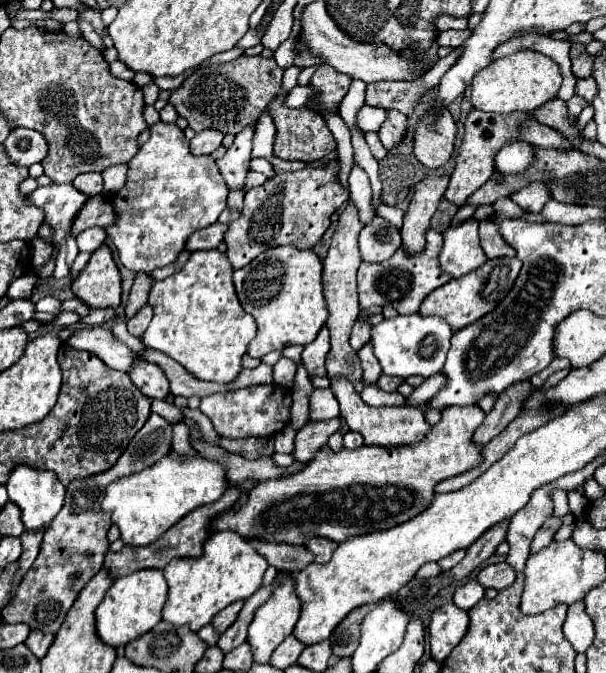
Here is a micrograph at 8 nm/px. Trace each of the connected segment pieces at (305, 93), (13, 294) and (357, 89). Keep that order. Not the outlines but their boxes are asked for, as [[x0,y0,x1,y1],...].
[[285,86,315,108],[7,273,36,301],[339,80,365,130]]

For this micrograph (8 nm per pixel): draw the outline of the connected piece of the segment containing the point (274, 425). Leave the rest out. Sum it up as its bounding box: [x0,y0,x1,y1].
[199,384,291,438]

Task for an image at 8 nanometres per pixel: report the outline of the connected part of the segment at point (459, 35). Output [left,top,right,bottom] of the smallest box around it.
[437,28,471,48]

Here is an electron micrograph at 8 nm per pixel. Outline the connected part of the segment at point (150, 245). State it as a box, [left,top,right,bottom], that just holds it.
[107,122,227,272]

